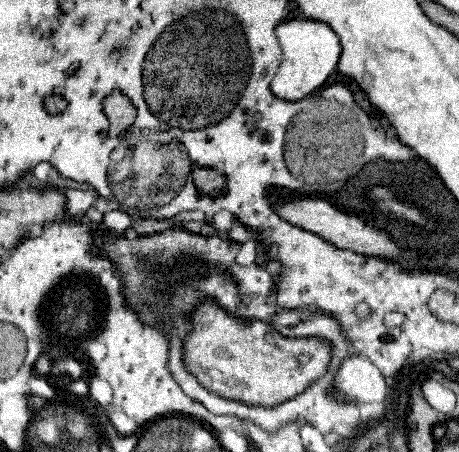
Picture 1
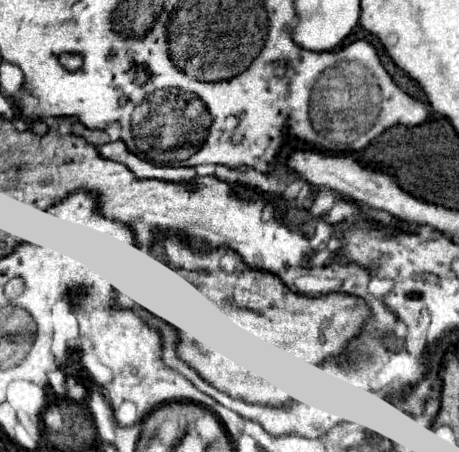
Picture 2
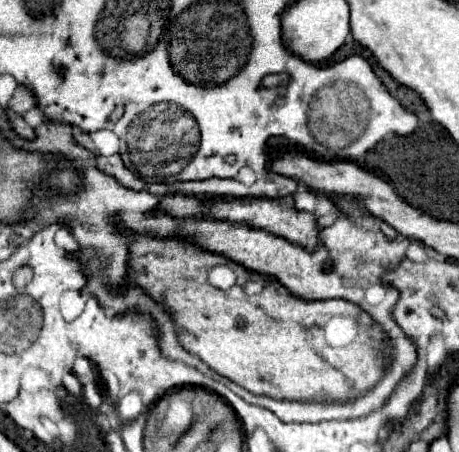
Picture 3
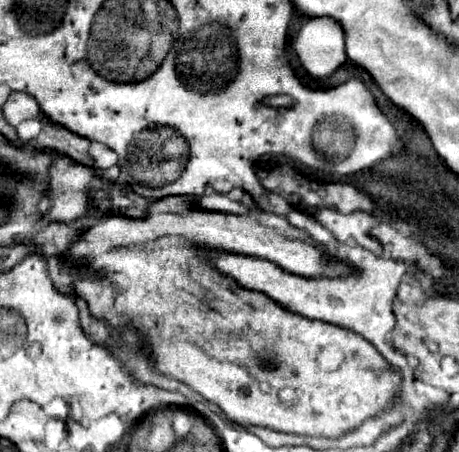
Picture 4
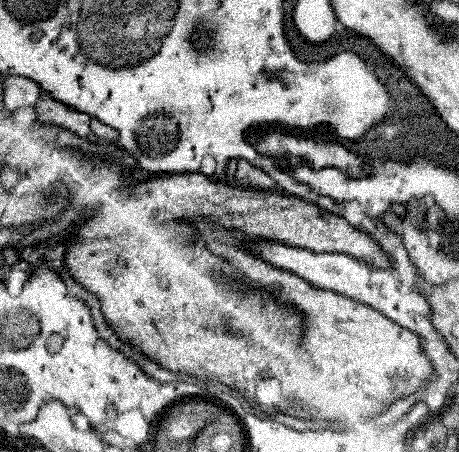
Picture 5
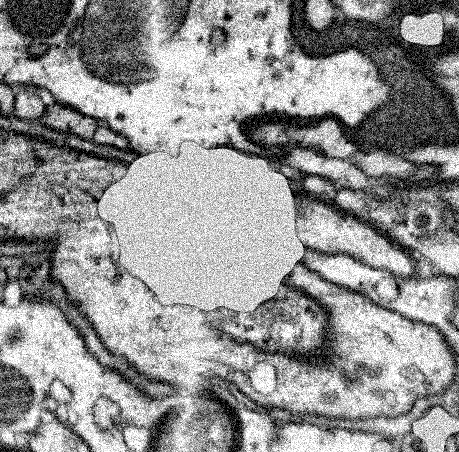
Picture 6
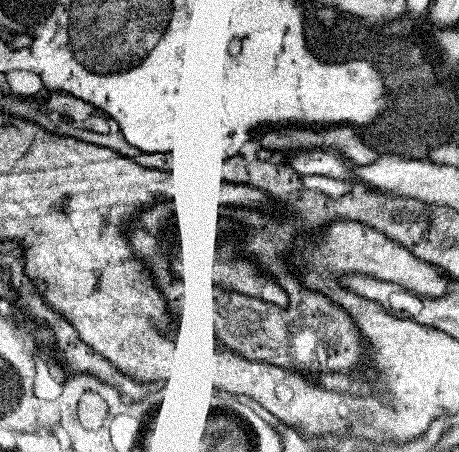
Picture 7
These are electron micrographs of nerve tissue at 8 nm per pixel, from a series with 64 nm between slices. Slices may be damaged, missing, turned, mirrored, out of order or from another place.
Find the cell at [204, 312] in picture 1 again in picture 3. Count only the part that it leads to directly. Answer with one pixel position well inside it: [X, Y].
[272, 344]

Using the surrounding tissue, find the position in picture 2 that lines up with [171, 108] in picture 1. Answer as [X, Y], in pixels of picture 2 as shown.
[192, 68]

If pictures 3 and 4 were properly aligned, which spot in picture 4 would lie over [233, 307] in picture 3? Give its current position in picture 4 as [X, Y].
[220, 327]

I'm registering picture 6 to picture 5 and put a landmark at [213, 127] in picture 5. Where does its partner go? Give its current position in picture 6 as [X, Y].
[219, 123]

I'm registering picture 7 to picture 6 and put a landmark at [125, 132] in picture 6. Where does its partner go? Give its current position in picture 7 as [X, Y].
[109, 121]

